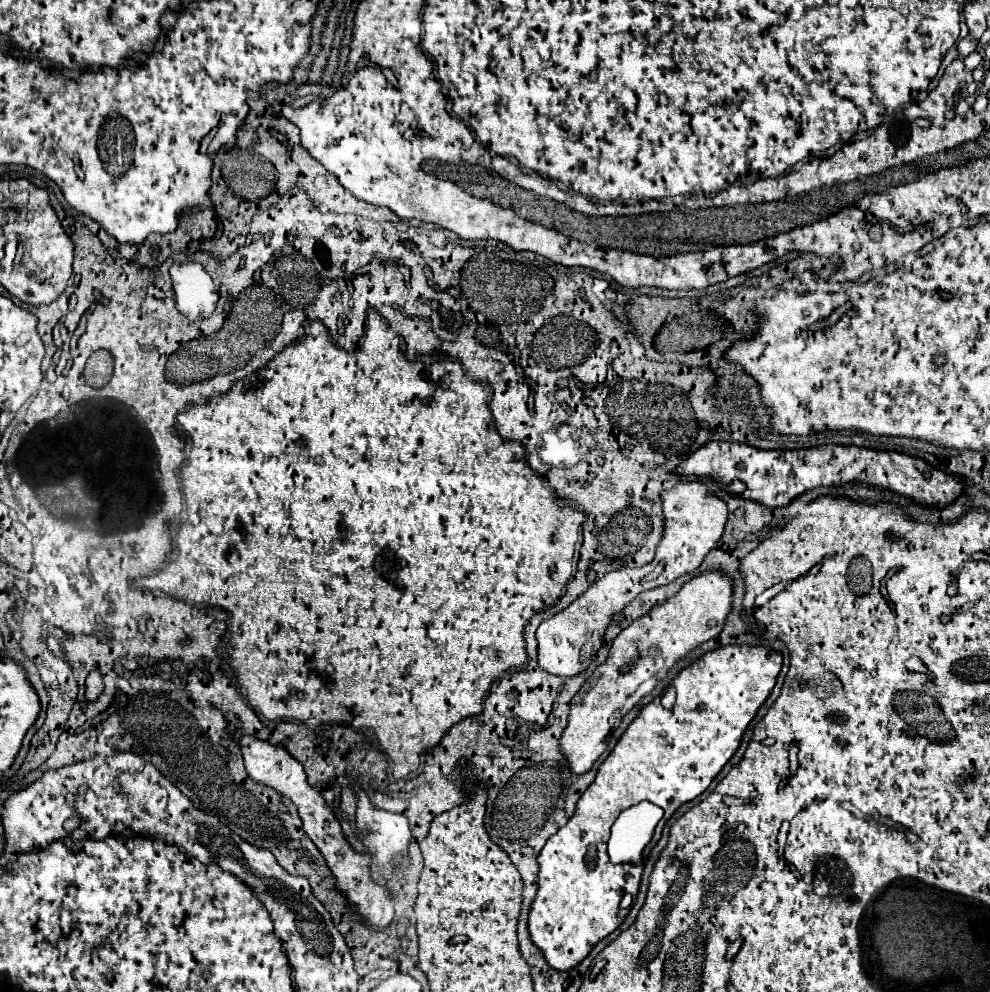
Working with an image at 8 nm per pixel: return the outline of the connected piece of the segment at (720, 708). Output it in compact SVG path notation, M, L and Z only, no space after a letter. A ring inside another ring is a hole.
M721 646L697 658L673 678L677 700L671 710L665 710L659 698L641 708L639 716L629 724L629 728L623 732L607 760L601 764L591 786L579 798L575 814L545 844L543 852L549 854L537 856L537 894L529 910L529 936L551 968L567 972L575 968L581 960L585 960L585 956L593 950L593 946L599 940L603 940L619 928L621 898L625 894L637 894L639 890L639 882L623 882L623 864L611 864L607 856L609 830L617 820L619 812L647 800L651 804L661 806L665 810L665 816L673 816L673 812L681 804L705 792L713 778L727 764L727 760L735 754L747 724L755 718L759 706L771 694L777 674L781 672L781 662L783 656L769 646ZM591 844L595 846L595 856L589 856Z

